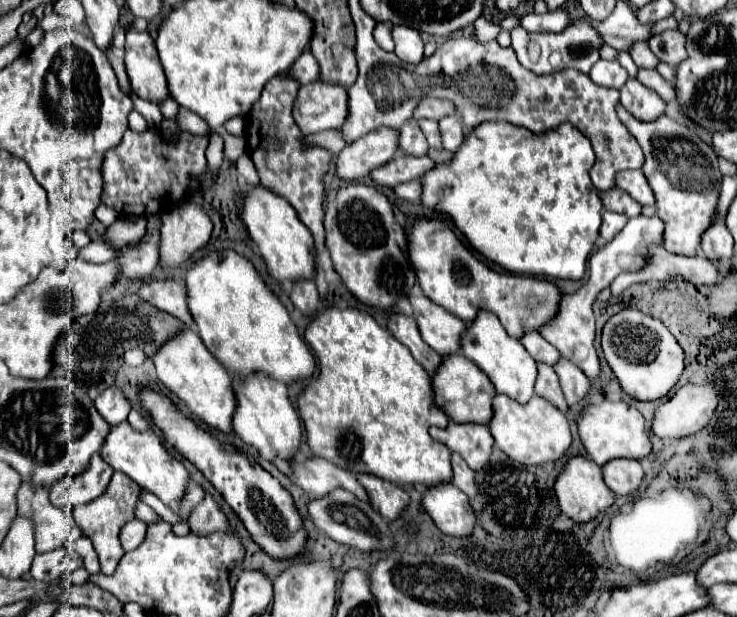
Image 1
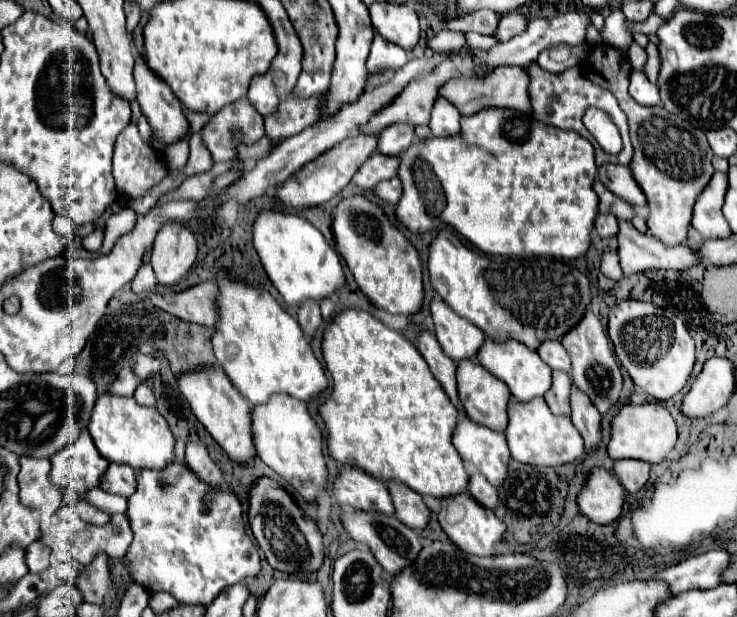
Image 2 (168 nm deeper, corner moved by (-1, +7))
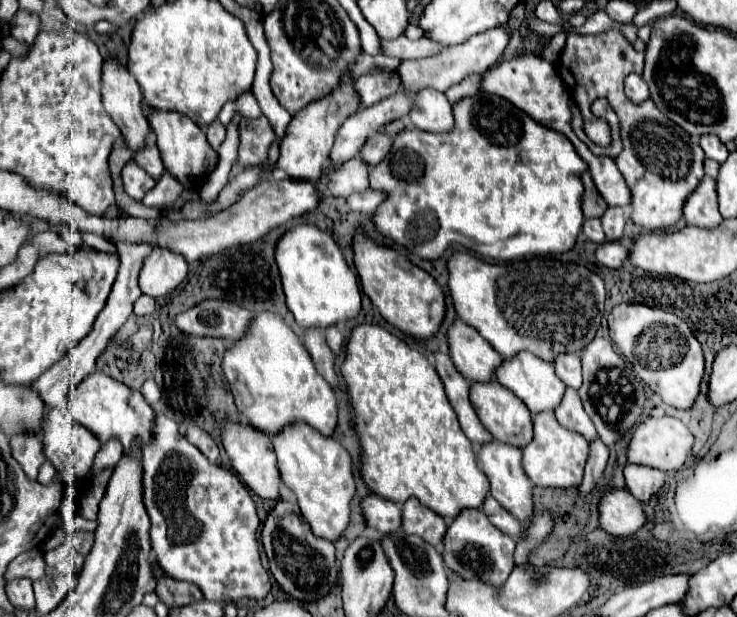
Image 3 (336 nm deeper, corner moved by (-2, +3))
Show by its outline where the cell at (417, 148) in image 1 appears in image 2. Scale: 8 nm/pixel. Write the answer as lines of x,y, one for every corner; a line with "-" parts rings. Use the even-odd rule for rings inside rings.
395,123
379,135
377,149
383,155
401,155
401,151
407,151
413,143
415,143
415,129
407,123

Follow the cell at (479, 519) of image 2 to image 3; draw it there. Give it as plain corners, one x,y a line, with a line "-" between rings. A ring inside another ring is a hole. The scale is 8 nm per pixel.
464,509
462,515
458,515
458,519
454,519
446,531
442,557
448,571
456,573
458,577
474,579
474,575
478,575
478,579
482,579
484,583
490,583
492,587
502,587
502,583
514,569
514,547
516,541
498,531
482,511

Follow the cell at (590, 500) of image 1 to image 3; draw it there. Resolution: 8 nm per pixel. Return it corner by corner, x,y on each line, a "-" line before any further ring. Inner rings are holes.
626,489
608,491
602,497
598,511
600,527
614,537
630,537
646,523
642,503
634,499

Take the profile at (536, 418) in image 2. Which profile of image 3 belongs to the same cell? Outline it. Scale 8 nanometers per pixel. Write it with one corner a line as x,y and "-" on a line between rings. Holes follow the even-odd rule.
552,411
534,415
534,439
522,449
522,453
524,453
522,459
524,471
534,485
554,487
554,489
580,487
584,465
588,459
588,441
570,429
562,429

